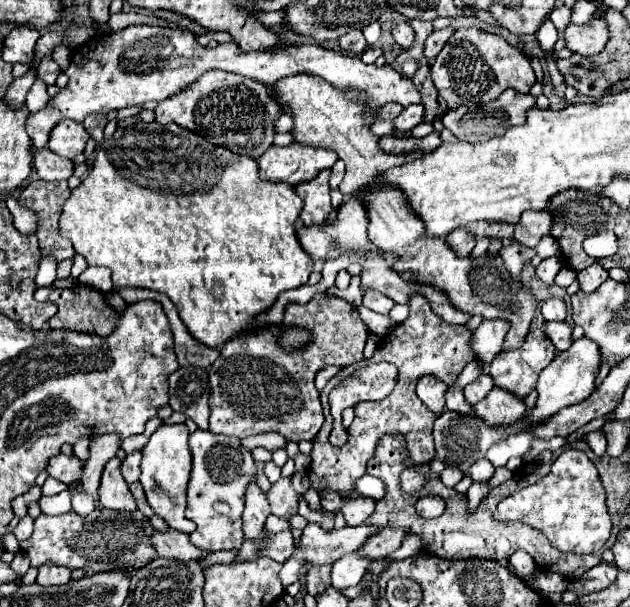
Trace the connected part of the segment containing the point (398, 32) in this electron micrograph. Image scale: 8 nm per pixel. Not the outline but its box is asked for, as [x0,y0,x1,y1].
[392,23,416,49]

